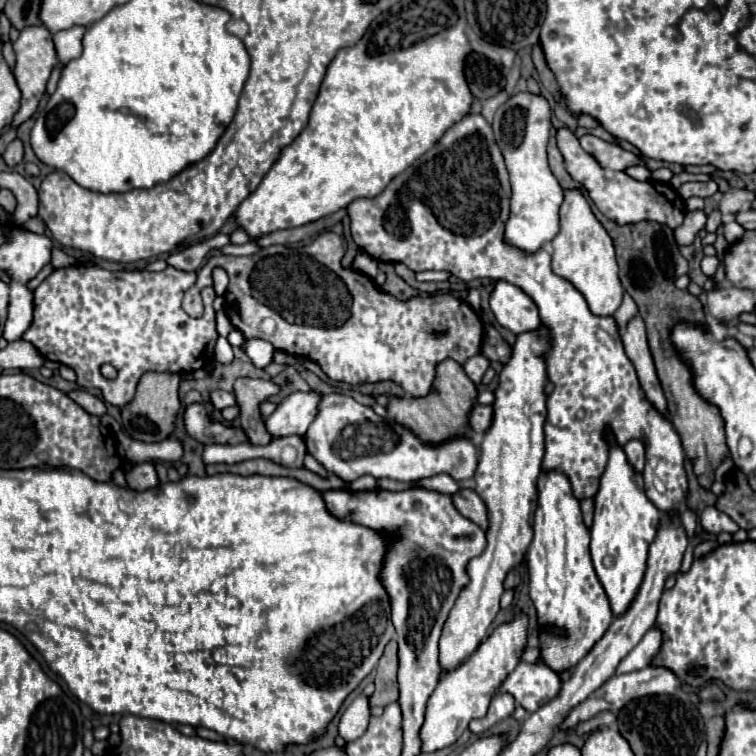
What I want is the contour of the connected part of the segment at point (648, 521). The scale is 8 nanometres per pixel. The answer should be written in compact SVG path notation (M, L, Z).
M610 428L604 430L604 436L610 448L608 448L608 464L600 478L600 488L594 496L590 554L592 554L594 570L610 598L612 612L614 616L618 616L622 614L622 610L630 606L644 578L648 546L656 536L658 522L660 522L660 510L646 498L642 474L636 472L634 466L630 466L622 446L616 442Z

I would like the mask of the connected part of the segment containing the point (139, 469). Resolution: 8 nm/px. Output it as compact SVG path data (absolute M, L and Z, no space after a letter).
M140 462L140 464L128 466L126 484L132 490L148 490L150 486L156 486L158 478L156 478L154 464L152 462Z

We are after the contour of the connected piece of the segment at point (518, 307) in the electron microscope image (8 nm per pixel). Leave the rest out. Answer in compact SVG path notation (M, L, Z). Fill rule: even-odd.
M506 280L494 282L494 290L490 292L490 308L496 320L514 334L536 330L542 324L534 300L522 288Z

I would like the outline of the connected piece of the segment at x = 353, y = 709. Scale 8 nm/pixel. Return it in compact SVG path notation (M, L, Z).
M358 696L342 714L340 724L338 724L338 734L344 738L344 742L352 742L360 738L366 732L370 718L370 708L368 708L368 698Z

